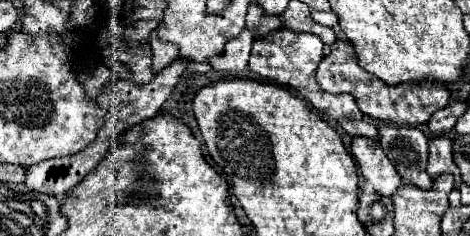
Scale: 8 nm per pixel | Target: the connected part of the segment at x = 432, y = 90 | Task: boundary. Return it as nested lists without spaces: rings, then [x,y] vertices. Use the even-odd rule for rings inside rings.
[[[335,41],[331,45],[329,57],[325,57],[319,63],[317,81],[327,93],[345,93],[347,91],[347,93],[355,95],[355,101],[365,115],[369,115],[373,119],[381,119],[385,123],[397,123],[397,125],[427,123],[437,109],[443,109],[450,102],[452,96],[452,92],[446,84],[433,81],[399,83],[399,85],[383,83],[381,79],[358,66],[355,49],[349,41]]]

